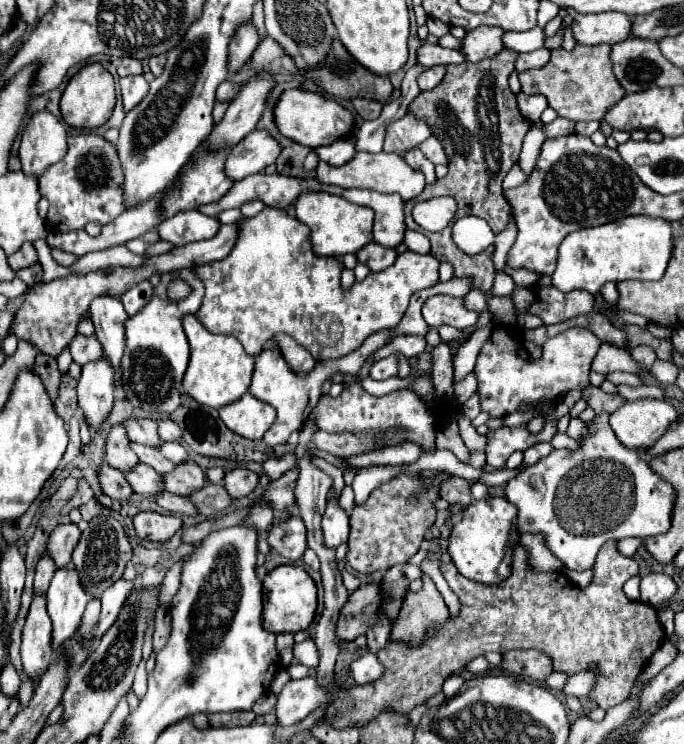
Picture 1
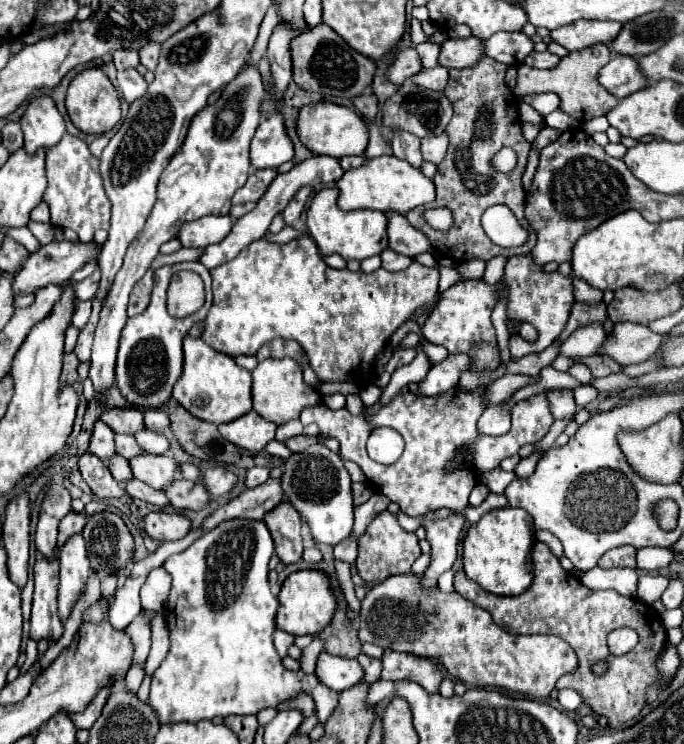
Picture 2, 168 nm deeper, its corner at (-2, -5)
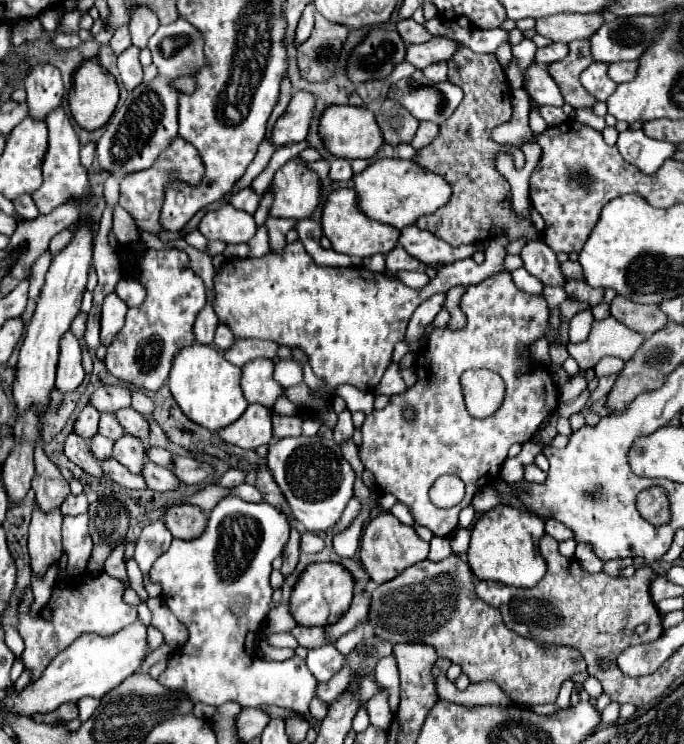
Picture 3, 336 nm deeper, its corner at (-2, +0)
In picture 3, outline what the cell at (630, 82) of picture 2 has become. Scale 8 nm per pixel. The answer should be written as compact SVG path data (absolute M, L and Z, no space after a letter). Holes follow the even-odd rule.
M592 63L588 69L584 69L584 73L580 75L580 81L584 85L584 89L594 95L598 101L606 101L616 85L612 83L612 79L608 77L608 65L606 63Z

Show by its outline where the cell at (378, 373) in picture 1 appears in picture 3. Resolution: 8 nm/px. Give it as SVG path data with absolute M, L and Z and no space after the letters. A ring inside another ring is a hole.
M436 293L430 299L426 299L412 315L410 323L408 323L408 331L406 331L406 341L416 341L420 339L420 335L424 333L426 325L432 323L432 319L436 317L436 313L442 309L446 299L446 293Z

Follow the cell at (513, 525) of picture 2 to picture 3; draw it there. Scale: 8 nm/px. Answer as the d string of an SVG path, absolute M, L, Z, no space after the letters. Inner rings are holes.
M498 505L478 517L472 529L468 563L472 573L484 581L498 581L512 587L534 587L546 573L546 561L538 551L540 535L546 535L544 521L510 505Z

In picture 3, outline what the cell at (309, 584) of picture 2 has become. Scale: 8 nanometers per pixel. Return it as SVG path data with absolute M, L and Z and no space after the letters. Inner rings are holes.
M312 563L300 575L292 591L290 613L298 625L310 625L310 627L332 625L348 611L352 593L354 593L354 577L346 567L342 567L340 563Z

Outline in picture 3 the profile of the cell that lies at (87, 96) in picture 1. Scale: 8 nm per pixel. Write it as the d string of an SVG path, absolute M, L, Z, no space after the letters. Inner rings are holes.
M84 61L74 73L70 111L76 123L94 131L108 123L118 103L118 83L112 73L94 61Z

